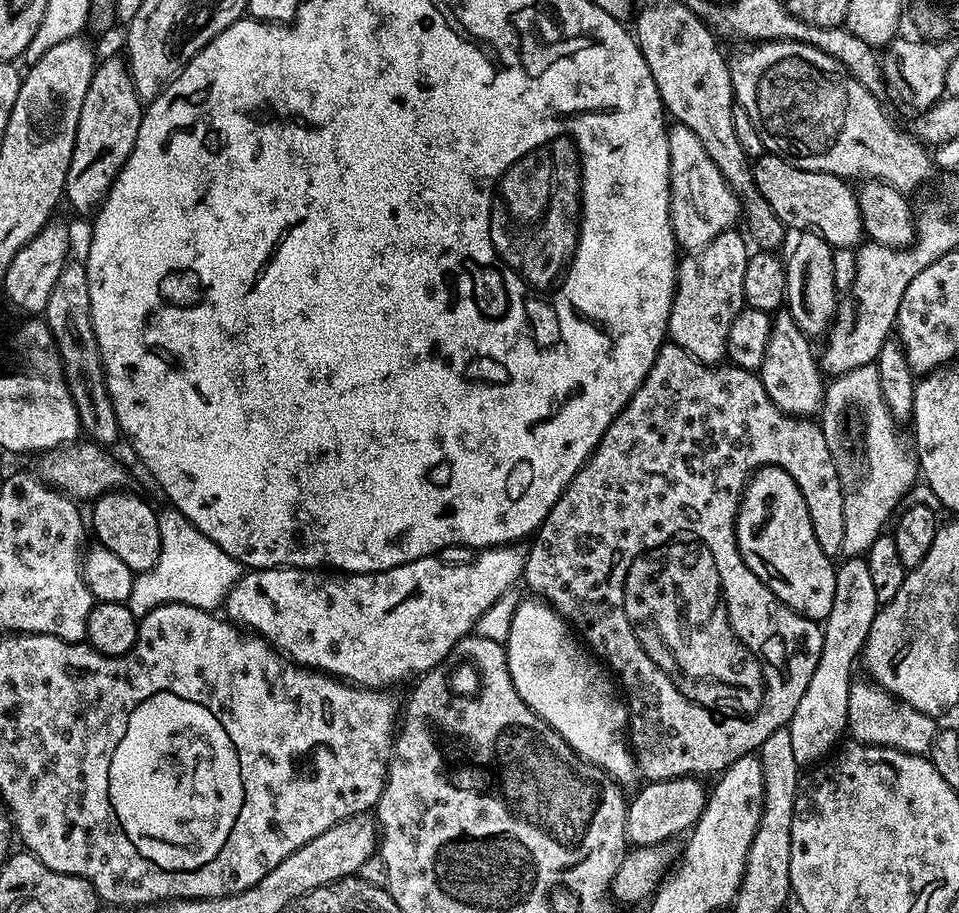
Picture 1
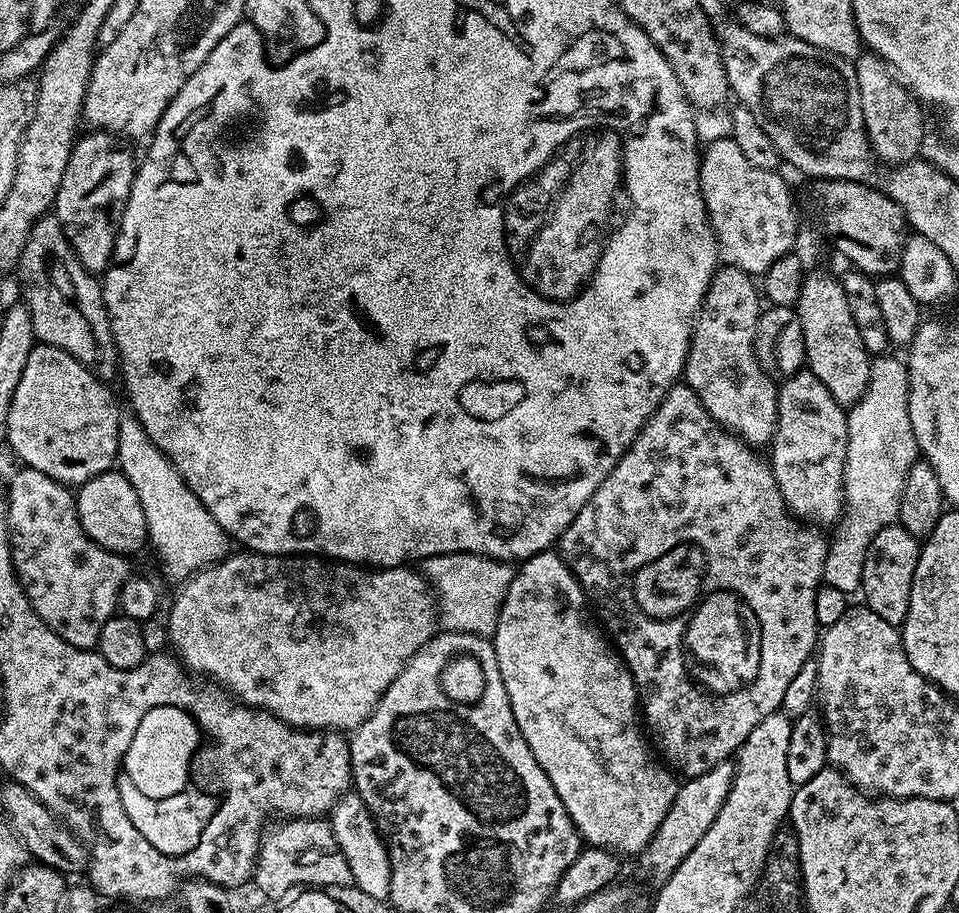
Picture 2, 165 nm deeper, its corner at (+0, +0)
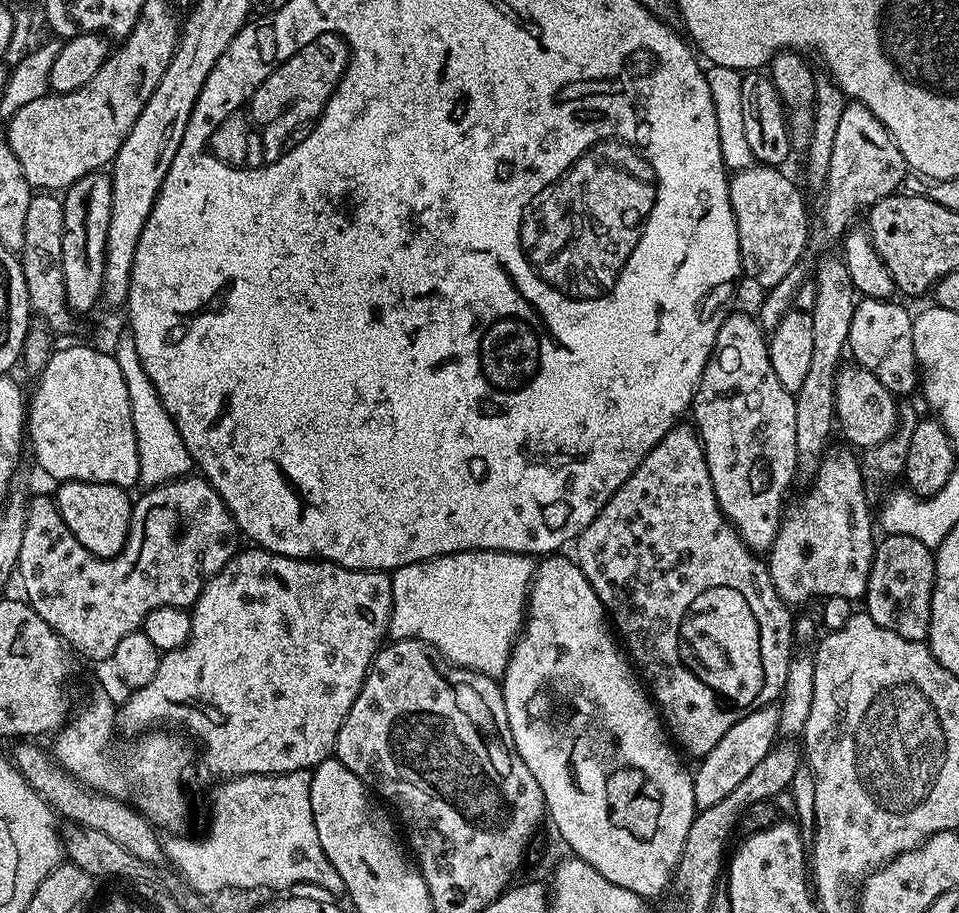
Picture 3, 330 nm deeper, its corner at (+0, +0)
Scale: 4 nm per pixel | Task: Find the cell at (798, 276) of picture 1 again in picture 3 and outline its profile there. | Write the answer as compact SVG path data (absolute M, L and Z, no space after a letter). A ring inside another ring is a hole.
M848 362L839 369L834 386L834 402L836 403L835 423L838 432L845 436L847 443L856 450L876 448L880 443L890 439L897 429L898 400L870 370L860 367L855 362Z

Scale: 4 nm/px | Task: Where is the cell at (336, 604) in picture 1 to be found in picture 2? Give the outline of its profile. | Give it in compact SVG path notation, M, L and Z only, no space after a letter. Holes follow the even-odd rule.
M240 550L240 553L229 554L224 559L211 564L210 567L204 568L197 572L194 576L189 576L187 580L179 585L180 593L176 596L176 601L172 604L172 609L168 612L168 640L173 644L175 655L178 657L181 664L189 673L197 674L201 672L204 676L209 676L209 681L215 682L221 689L227 690L235 699L242 704L247 704L249 708L263 708L265 712L269 712L271 716L279 716L280 720L286 722L291 728L301 730L354 730L362 722L366 722L366 718L370 718L370 714L378 706L378 702L382 698L382 694L386 694L386 690L390 686L390 682L394 682L394 678L398 678L398 674L410 662L410 658L422 646L426 646L426 642L435 636L438 631L438 601L430 591L430 585L419 571L411 572L413 569L408 566L398 568L382 568L379 570L369 570L364 566L357 566L347 562L337 562L331 558L321 558L315 554L293 554L290 556L266 556L263 552L254 552L251 550Z

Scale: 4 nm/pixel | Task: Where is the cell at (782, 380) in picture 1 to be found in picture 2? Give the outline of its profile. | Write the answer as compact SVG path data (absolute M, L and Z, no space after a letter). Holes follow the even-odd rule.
M801 370L795 372L779 385L776 394L776 433L772 435L770 445L770 463L772 473L778 482L778 490L782 490L784 506L793 517L809 516L809 521L821 525L835 525L844 512L844 463L847 450L847 418L845 405L834 402L830 390L818 382L812 372Z

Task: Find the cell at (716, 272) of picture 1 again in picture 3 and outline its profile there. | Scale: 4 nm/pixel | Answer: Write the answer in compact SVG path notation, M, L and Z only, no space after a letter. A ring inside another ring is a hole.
M729 311L727 315L725 315L722 326L718 330L718 338L714 338L714 350L710 354L710 358L702 370L702 378L698 382L696 394L692 398L690 416L693 416L693 418L696 419L696 421L694 421L694 427L700 437L700 443L704 445L704 457L708 463L710 478L712 479L712 485L714 486L714 494L718 498L720 509L724 511L724 516L732 523L732 527L735 528L736 533L744 539L744 543L753 550L767 550L772 547L772 543L780 533L780 522L784 518L786 501L789 499L789 497L787 498L788 491L791 490L792 484L794 485L794 481L797 479L795 400L795 395L788 392L786 386L782 386L782 382L778 382L778 374L774 374L774 370L770 366L766 332L765 329L761 328L759 319L757 319L755 315L747 316L744 312Z

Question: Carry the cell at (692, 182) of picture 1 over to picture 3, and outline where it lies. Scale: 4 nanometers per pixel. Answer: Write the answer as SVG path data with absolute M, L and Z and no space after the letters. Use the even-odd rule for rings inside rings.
M776 166L744 168L729 179L730 206L738 226L740 267L760 290L778 286L790 270L801 263L803 252L808 248L810 219L804 196L788 176L783 176Z

